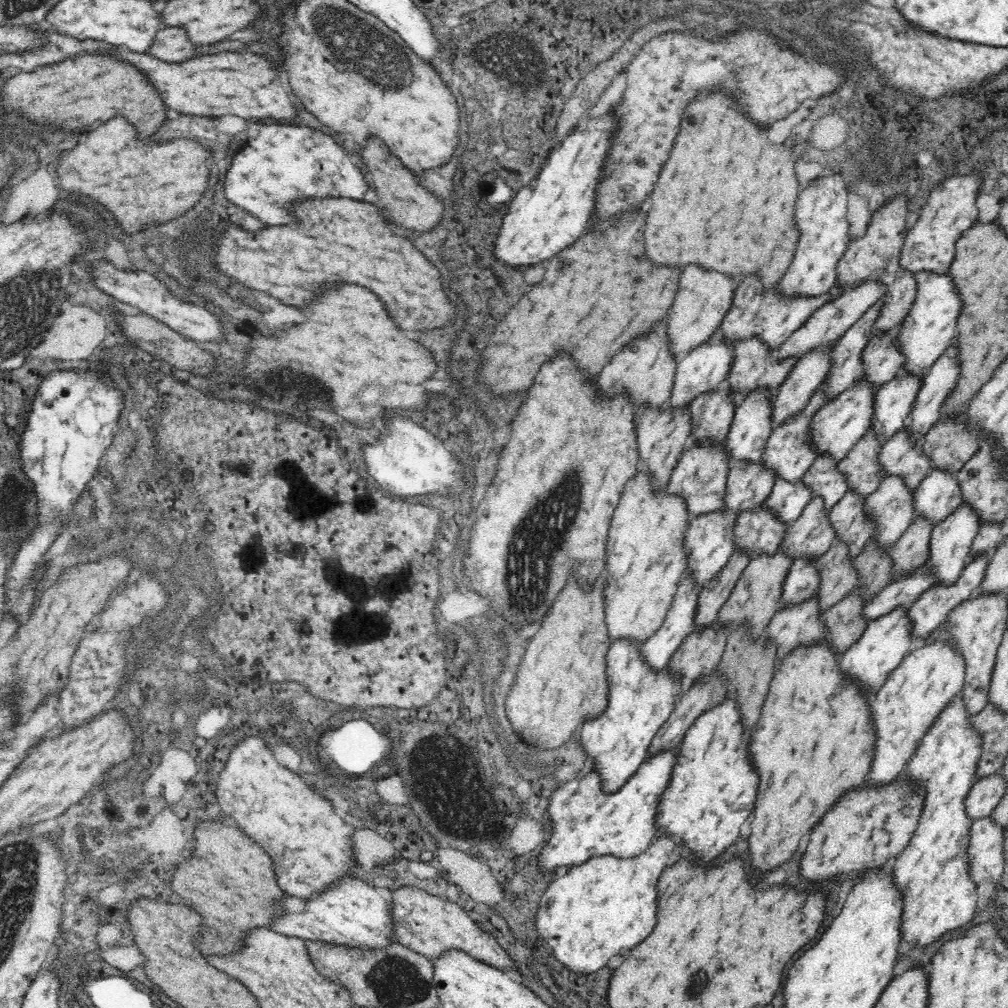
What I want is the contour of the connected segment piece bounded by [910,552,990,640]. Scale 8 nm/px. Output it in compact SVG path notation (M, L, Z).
M986 552L986 554L976 554L976 556L970 558L970 562L966 564L966 568L960 572L960 576L958 576L952 584L940 584L940 580L938 580L932 588L928 588L926 592L922 592L922 594L918 596L918 600L916 600L914 604L910 604L912 624L916 624L916 626L912 626L912 634L914 634L916 638L926 640L936 628L940 628L942 624L946 624L950 612L952 612L958 604L962 604L964 600L968 600L972 594L976 594L976 592L980 590L984 578L986 578L988 566L990 566L990 554L988 554L988 552Z

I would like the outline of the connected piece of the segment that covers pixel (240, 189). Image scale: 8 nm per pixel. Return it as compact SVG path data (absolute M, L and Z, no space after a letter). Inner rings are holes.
M262 124L260 134L246 142L246 146L234 156L232 166L224 180L226 198L238 208L246 208L264 224L280 226L296 222L292 214L292 204L310 202L310 200L356 200L362 202L364 194L372 190L370 180L364 180L364 172L352 164L348 152L338 146L328 134L322 134L318 128L298 128L298 126L282 126L282 124Z

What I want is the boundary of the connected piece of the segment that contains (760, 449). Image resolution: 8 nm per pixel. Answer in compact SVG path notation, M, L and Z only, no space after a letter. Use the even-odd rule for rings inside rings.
M760 386L760 388L754 388L746 398L742 398L738 402L738 408L736 408L736 416L734 416L734 422L730 426L730 432L728 432L728 438L724 440L726 442L726 448L732 456L732 462L734 460L760 460L766 452L766 446L768 446L768 440L772 436L772 430L774 430L774 402L776 402L776 390L770 388L770 386Z

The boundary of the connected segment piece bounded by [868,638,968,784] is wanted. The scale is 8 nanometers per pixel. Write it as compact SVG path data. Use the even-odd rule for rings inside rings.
M952 638L950 642L934 640L930 644L922 644L922 648L910 652L900 666L888 674L880 690L870 700L878 732L876 758L872 760L872 770L868 774L870 784L890 782L898 774L904 774L918 748L916 742L920 736L932 726L948 700L956 692L964 690L968 664L964 662L964 652L954 646L956 644Z

